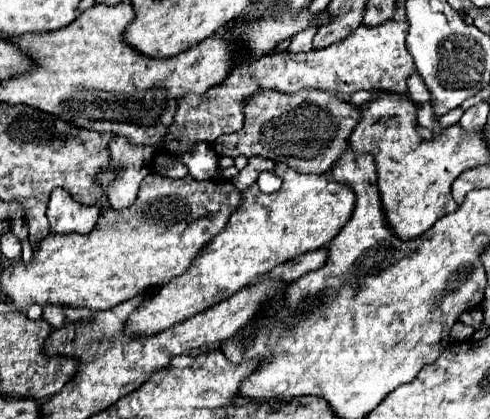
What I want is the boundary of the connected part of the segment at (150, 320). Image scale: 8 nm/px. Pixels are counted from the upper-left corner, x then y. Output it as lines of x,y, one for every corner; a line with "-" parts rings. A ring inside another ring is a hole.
276,163
274,173
284,181
274,193
262,193
258,183
242,191
242,205
230,215
228,225
218,239
212,239
192,261
186,273
166,283
156,297
136,309
126,325
134,335
154,335
184,319
198,315
212,305
232,297
242,287
256,283
274,267
328,245
338,231
348,223
356,195
346,187
328,179
328,175
302,175
284,163

